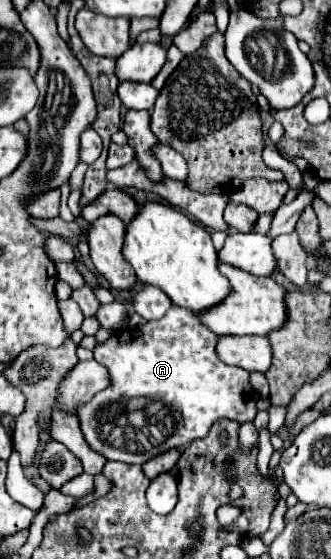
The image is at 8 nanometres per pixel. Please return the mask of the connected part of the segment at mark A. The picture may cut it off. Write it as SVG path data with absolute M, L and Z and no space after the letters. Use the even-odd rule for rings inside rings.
M173 305L169 313L159 321L149 321L143 325L141 333L137 329L123 329L117 335L111 335L105 343L97 343L95 361L105 365L109 371L111 383L101 393L95 393L91 401L81 405L81 413L77 413L81 431L89 447L103 455L105 459L115 459L123 463L145 463L159 453L165 453L173 447L185 447L193 439L205 437L209 427L219 417L229 417L237 423L247 423L255 419L257 407L253 411L253 387L249 383L249 373L241 367L225 365L215 355L219 335L209 331L199 323L195 313L189 309L181 309ZM151 401L151 423L147 413L143 411L145 403Z

